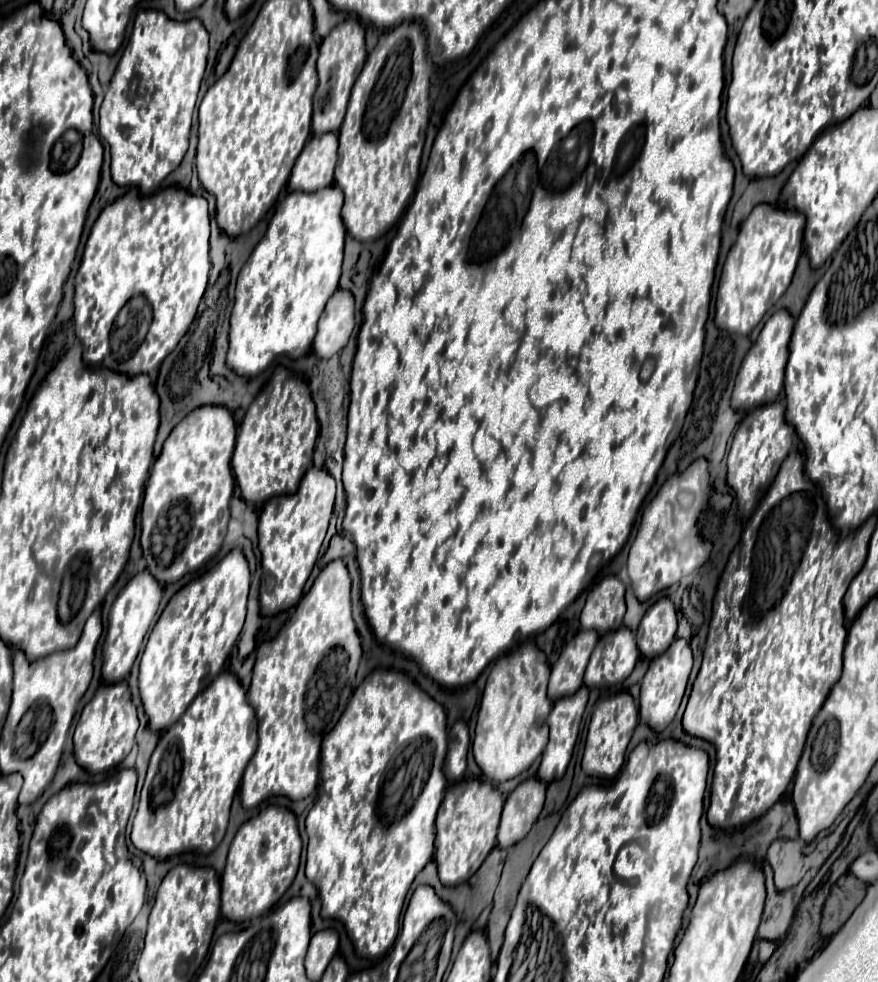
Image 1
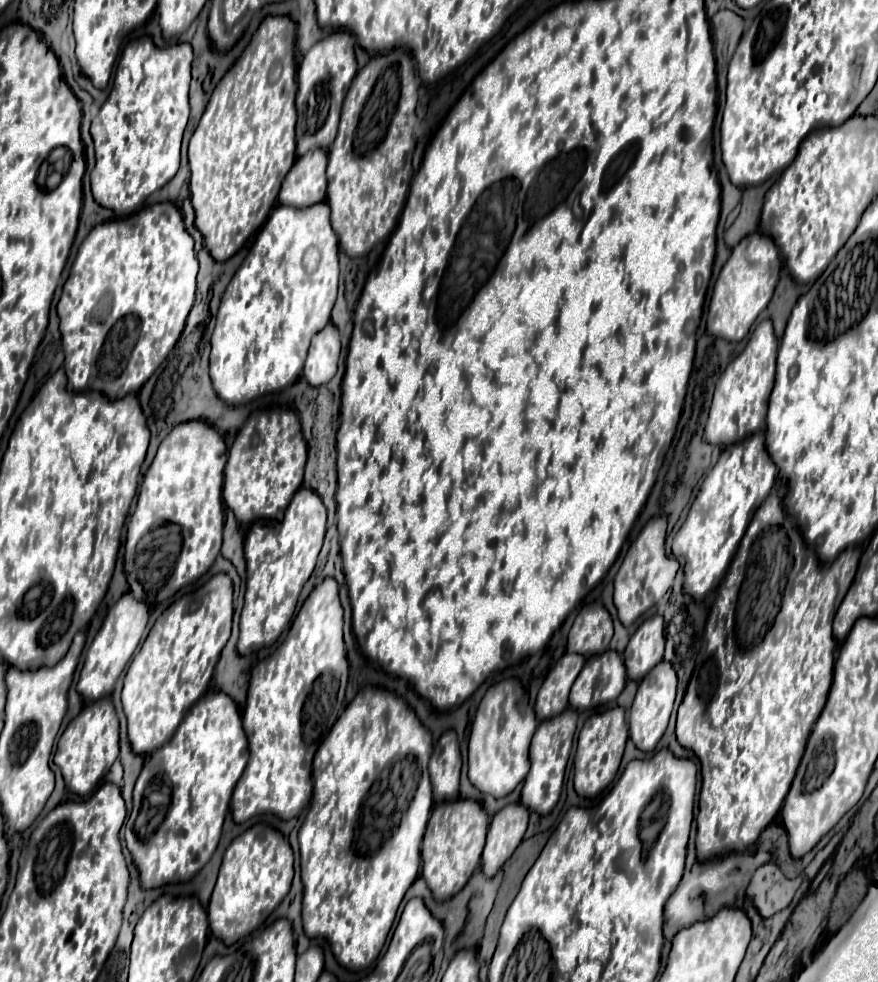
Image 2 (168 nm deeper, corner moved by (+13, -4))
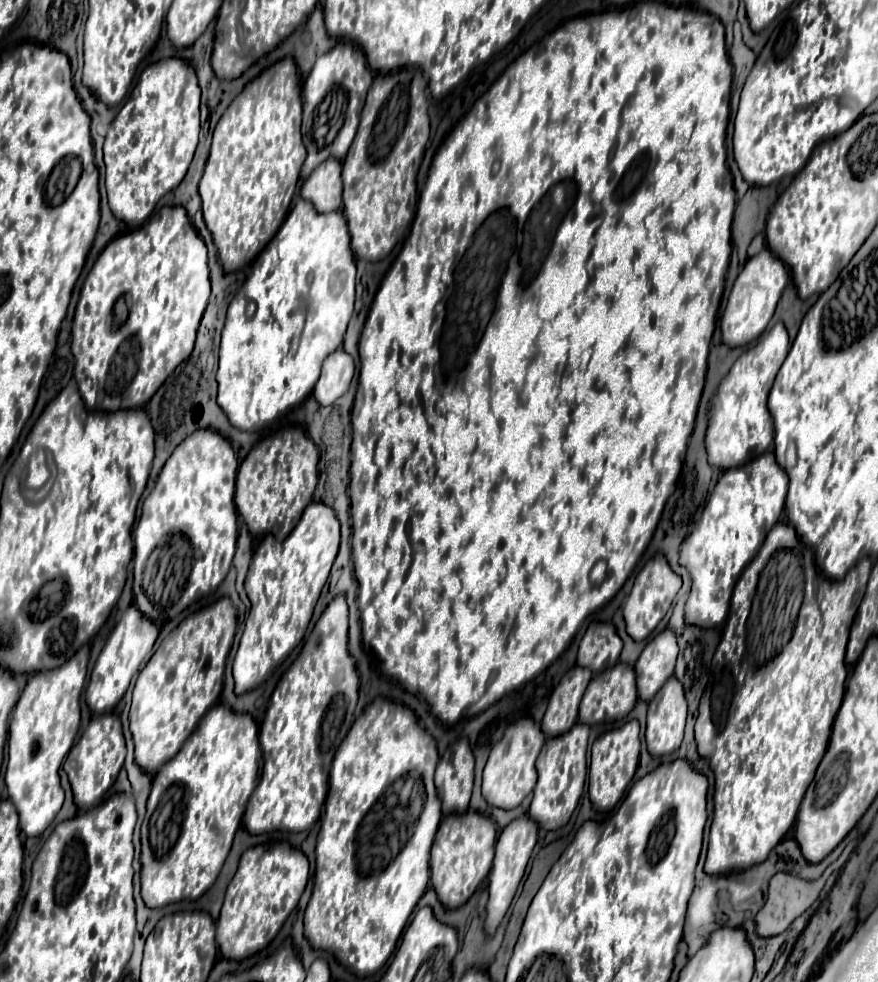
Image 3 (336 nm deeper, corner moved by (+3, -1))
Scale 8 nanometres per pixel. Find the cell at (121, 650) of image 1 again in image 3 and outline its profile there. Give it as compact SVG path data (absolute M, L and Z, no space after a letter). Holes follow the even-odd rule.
M130 605L120 623L114 627L112 635L108 637L98 661L96 661L96 667L90 675L90 683L88 683L88 689L86 689L86 703L90 707L92 713L96 715L102 715L102 713L110 713L118 701L124 697L132 677L140 671L140 665L146 657L150 657L152 653L152 647L158 639L158 627L154 623L148 623L148 619L144 619L144 615L140 615L140 611L136 611L136 605Z

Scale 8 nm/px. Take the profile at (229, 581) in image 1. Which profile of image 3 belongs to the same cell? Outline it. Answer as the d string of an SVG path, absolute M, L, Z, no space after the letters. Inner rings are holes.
M228 597L218 599L206 611L186 617L158 647L148 665L140 671L132 707L130 731L136 745L136 763L144 773L156 775L194 731L202 715L218 701L222 691L224 663L236 633L236 609Z

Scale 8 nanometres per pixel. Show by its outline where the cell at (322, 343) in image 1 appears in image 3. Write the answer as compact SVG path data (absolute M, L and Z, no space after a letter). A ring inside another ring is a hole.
M340 347L340 351L334 351L322 365L322 375L314 389L314 399L322 407L334 405L350 387L350 381L354 377L354 361L352 357Z

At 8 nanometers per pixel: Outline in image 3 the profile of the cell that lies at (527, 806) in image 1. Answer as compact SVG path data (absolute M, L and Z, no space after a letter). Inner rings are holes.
M520 817L520 819L514 819L498 837L498 843L496 843L496 857L494 857L494 865L492 865L492 871L490 871L490 877L488 877L488 891L490 891L490 899L488 899L488 905L486 905L486 935L492 937L498 927L500 927L500 921L504 919L506 911L510 909L512 905L512 899L518 891L518 885L526 873L526 865L532 857L532 851L534 851L534 845L538 841L538 825L528 819L528 817Z

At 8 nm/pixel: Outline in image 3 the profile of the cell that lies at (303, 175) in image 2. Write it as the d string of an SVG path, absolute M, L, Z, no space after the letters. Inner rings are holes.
M328 159L316 167L316 171L306 179L300 189L300 197L310 201L318 213L330 213L342 209L342 163L338 159Z

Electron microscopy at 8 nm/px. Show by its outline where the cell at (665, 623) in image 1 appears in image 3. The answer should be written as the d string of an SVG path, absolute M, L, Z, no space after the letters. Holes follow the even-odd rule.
M666 629L656 635L642 651L638 663L634 665L638 697L646 703L662 689L662 685L674 675L674 663L678 657L678 645L674 631Z

